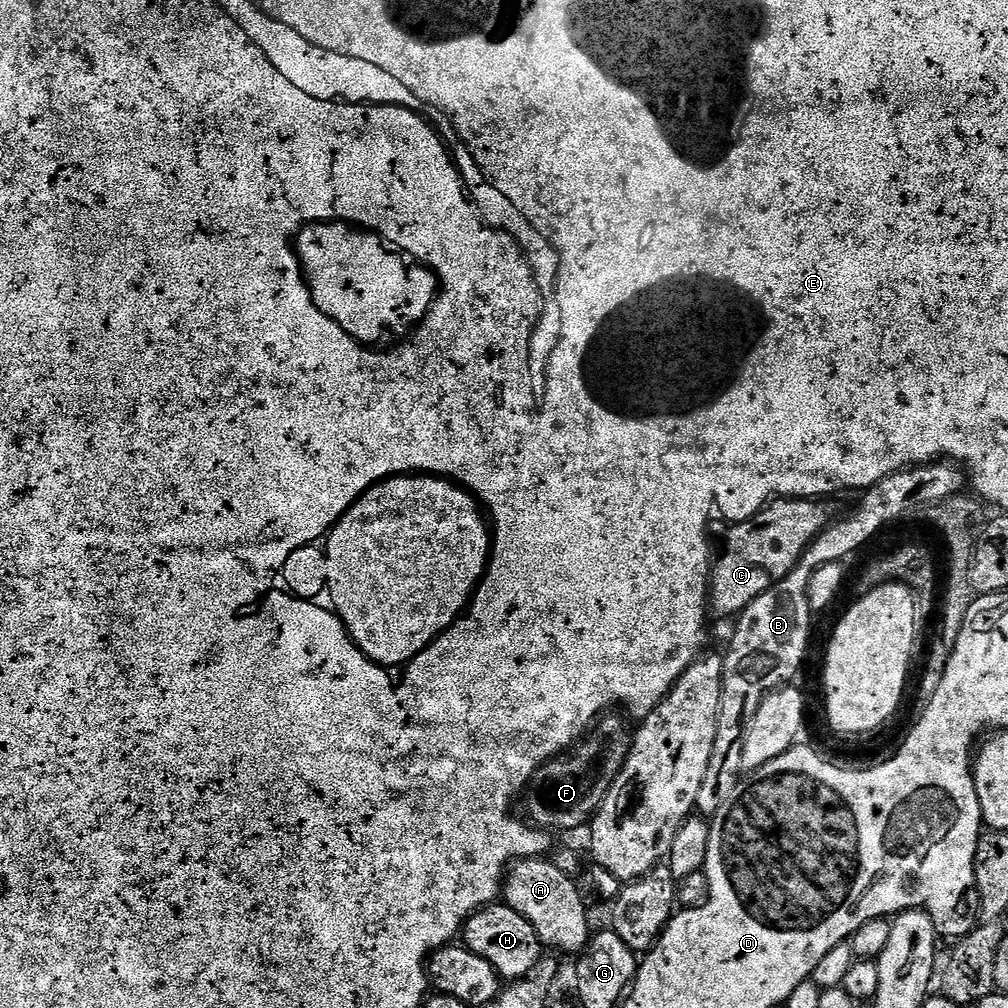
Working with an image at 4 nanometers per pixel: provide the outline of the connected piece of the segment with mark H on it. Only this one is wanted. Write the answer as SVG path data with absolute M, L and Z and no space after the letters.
M493 902L472 914L463 926L462 944L478 954L478 958L486 958L497 976L508 982L529 976L542 959L542 945L534 926L503 902Z

